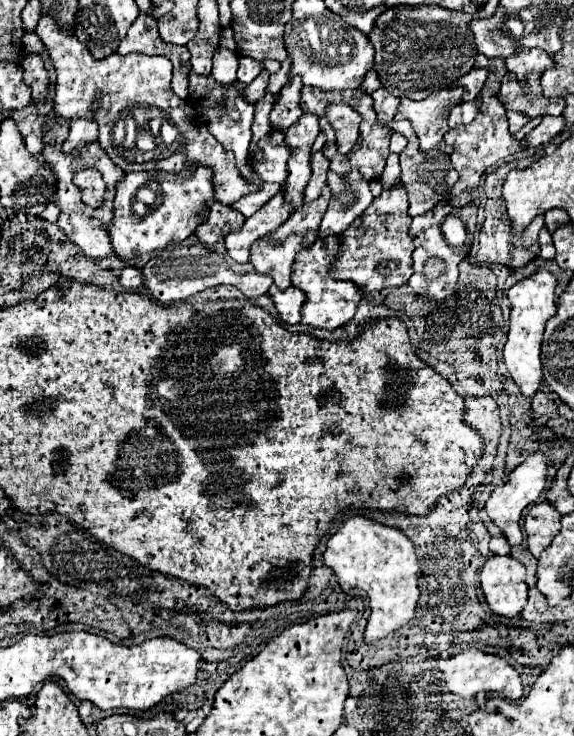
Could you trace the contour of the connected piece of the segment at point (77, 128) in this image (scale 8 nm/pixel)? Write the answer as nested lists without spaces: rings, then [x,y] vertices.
[[[74,120],[70,122],[70,132],[62,144],[62,152],[70,154],[80,146],[90,144],[90,140],[92,142],[98,140],[98,126],[94,126],[94,122],[88,122],[88,120]]]

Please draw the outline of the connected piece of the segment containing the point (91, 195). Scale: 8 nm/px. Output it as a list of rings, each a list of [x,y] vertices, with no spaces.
[[[82,170],[74,176],[74,184],[78,184],[82,188],[82,200],[88,206],[100,206],[102,204],[102,196],[106,190],[106,184],[102,180],[102,176],[96,170]]]

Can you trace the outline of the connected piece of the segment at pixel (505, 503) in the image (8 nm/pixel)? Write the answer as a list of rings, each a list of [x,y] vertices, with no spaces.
[[[536,450],[534,454],[530,454],[518,468],[514,468],[506,480],[506,484],[494,488],[492,496],[486,502],[486,512],[488,516],[494,520],[494,524],[498,524],[504,532],[504,536],[508,538],[510,546],[518,546],[522,542],[522,528],[520,528],[520,518],[522,518],[522,510],[536,502],[540,498],[540,494],[546,492],[546,472],[548,472],[548,462],[546,462],[546,454],[542,450]]]

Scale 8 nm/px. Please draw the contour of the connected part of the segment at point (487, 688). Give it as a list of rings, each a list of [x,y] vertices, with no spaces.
[[[468,648],[462,650],[456,656],[450,658],[438,658],[438,670],[444,672],[444,682],[448,686],[448,690],[452,690],[454,694],[462,696],[462,698],[470,698],[476,696],[478,692],[500,692],[510,700],[518,700],[522,696],[522,680],[520,674],[514,670],[512,664],[508,664],[502,656],[498,654],[490,654],[490,652],[482,652],[478,648]]]

